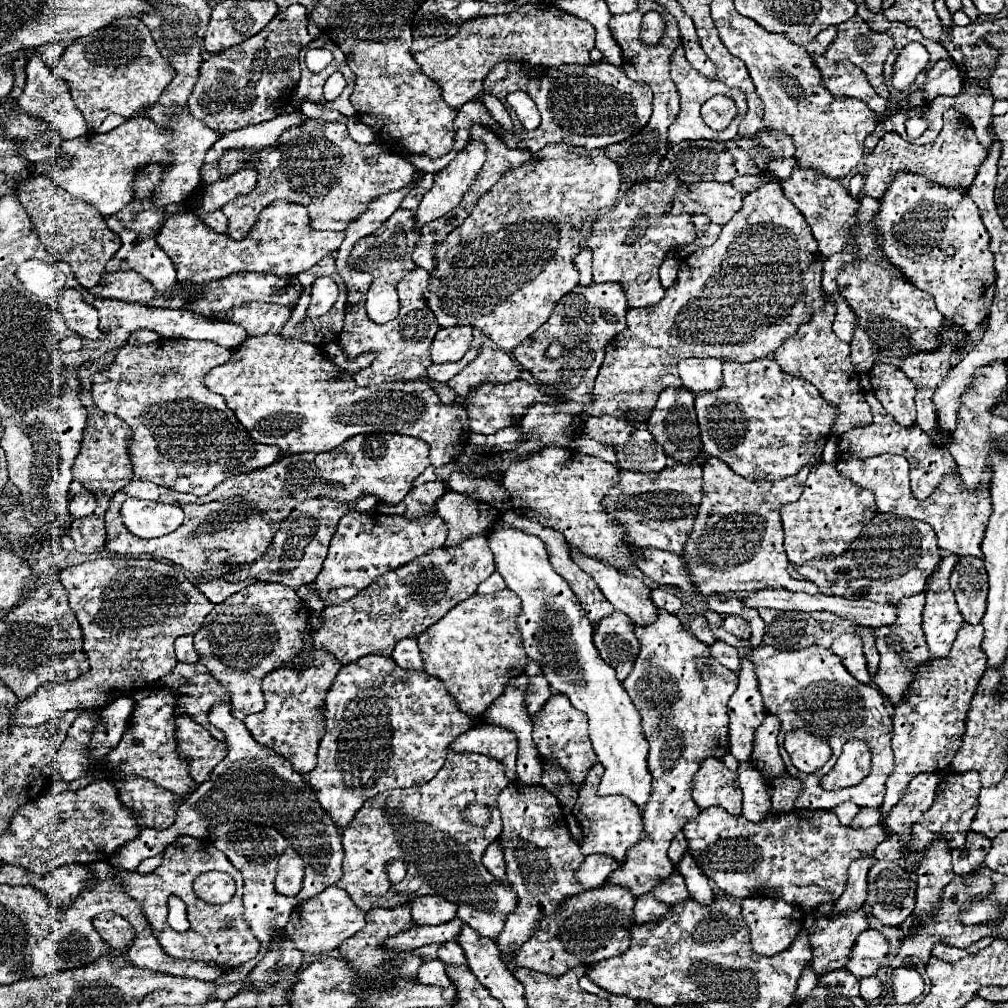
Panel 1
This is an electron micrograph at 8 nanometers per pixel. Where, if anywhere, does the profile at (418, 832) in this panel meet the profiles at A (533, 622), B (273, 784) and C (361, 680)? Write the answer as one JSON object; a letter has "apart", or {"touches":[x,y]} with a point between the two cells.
{"A":"apart","B":{"touches":[342,858]},"C":{"touches":[396,788]}}

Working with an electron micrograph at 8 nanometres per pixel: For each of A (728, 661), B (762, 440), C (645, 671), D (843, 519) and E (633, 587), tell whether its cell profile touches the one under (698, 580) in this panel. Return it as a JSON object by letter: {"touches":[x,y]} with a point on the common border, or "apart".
{"A":"apart","B":{"touches":[755,480]},"C":"apart","D":{"touches":[780,516]},"E":"apart"}

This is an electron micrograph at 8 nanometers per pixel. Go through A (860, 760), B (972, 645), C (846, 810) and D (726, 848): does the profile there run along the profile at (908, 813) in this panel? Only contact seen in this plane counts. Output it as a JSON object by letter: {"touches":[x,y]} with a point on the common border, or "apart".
{"A":"apart","B":{"touches":[907,789]},"C":"apart","D":{"touches":[885,829]}}

